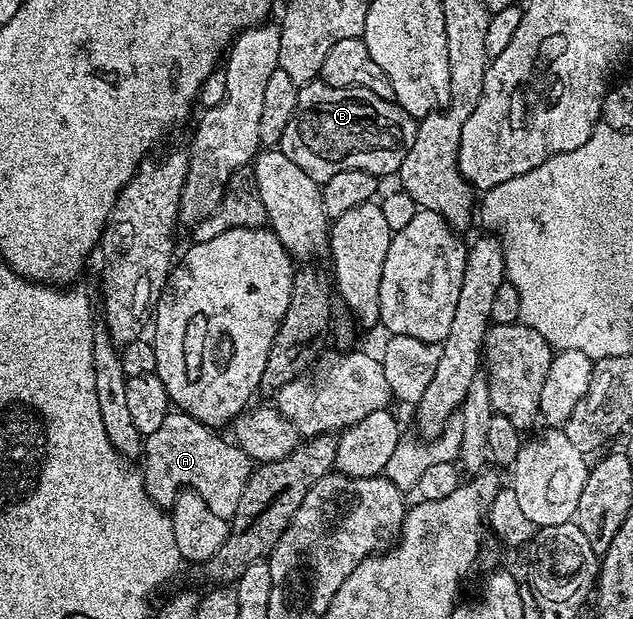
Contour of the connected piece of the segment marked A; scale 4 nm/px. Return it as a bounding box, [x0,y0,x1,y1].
[142,412,252,520]

